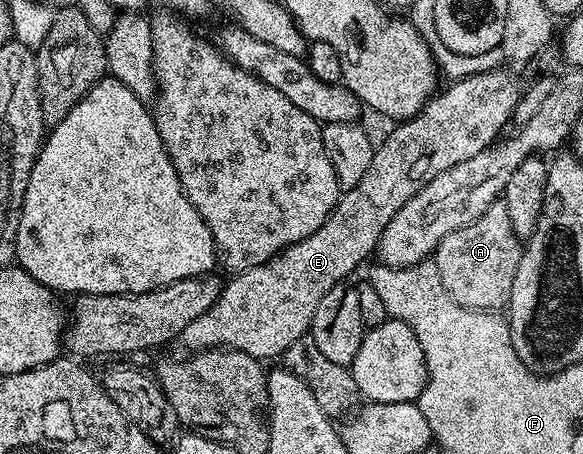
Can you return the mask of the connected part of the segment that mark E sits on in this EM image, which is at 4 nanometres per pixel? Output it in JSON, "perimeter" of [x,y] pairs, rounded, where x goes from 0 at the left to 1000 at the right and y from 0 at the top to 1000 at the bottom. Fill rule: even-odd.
{"perimeter":[[[823,156],[818,165],[803,165],[798,174],[789,174],[784,183],[775,183],[768,194],[756,198],[753,205],[736,218],[732,231],[722,240],[708,262],[696,262],[678,273],[679,280],[659,308],[643,317],[638,352],[635,366],[628,370],[628,383],[621,390],[621,399],[614,399],[614,407],[607,407],[607,416],[588,423],[583,438],[576,447],[576,458],[569,463],[568,474],[556,493],[549,498],[539,513],[532,513],[532,522],[525,522],[518,531],[511,531],[504,540],[492,544],[489,553],[480,555],[479,562],[468,566],[460,579],[443,584],[436,593],[422,593],[410,601],[400,604],[393,623],[386,621],[377,634],[377,652],[374,663],[367,663],[367,672],[360,672],[360,681],[353,681],[353,689],[346,689],[346,698],[338,698],[333,707],[326,707],[326,716],[319,716],[319,725],[312,725],[305,756],[312,760],[314,769],[322,778],[334,778],[340,773],[367,773],[372,769],[389,769],[393,773],[413,773],[429,786],[448,795],[461,795],[460,791],[479,793],[489,778],[491,769],[497,769],[497,760],[504,760],[504,751],[511,751],[518,740],[530,736],[535,727],[535,709],[539,707],[539,687],[545,681],[545,672],[552,663],[552,654],[559,654],[559,645],[566,645],[566,637],[573,637],[573,628],[592,621],[599,610],[597,604],[630,566],[638,562],[647,551],[655,522],[657,507],[662,504],[669,491],[669,482],[683,469],[683,460],[690,460],[696,443],[703,443],[707,434],[731,405],[750,390],[751,383],[760,381],[765,372],[774,372],[779,363],[787,363],[792,355],[801,355],[806,346],[818,344],[820,337],[842,322],[859,304],[864,278],[873,269],[880,269],[885,233],[895,207],[895,183],[883,174],[871,156]]]}

